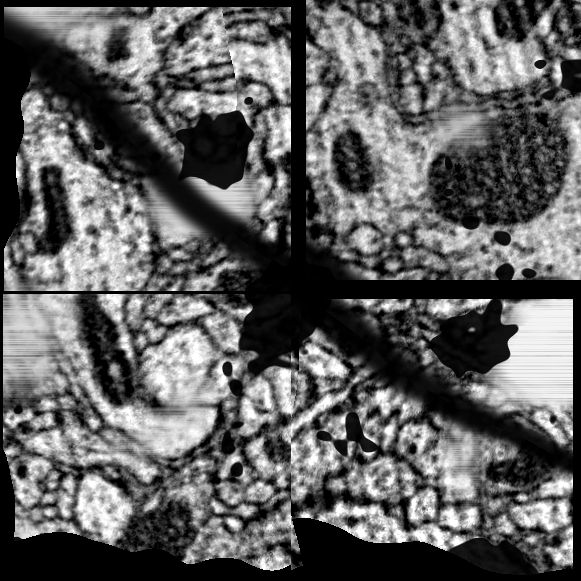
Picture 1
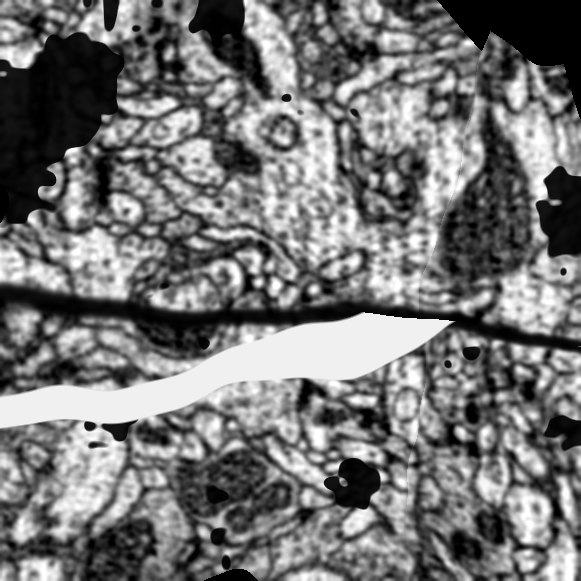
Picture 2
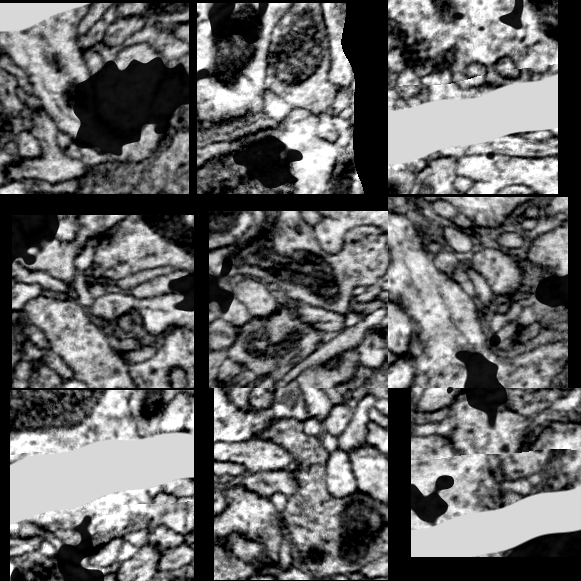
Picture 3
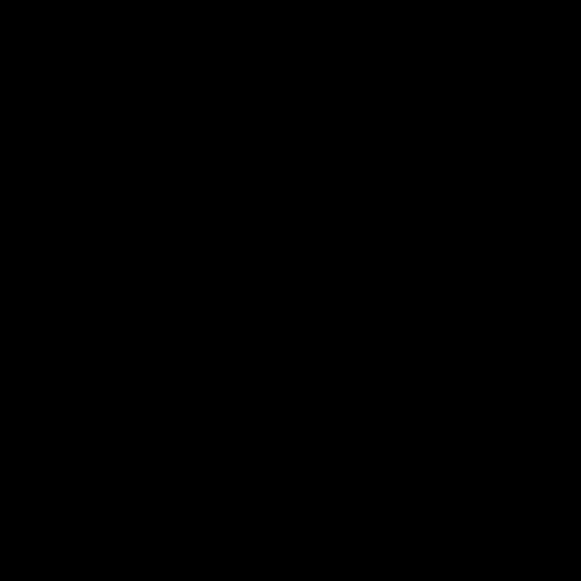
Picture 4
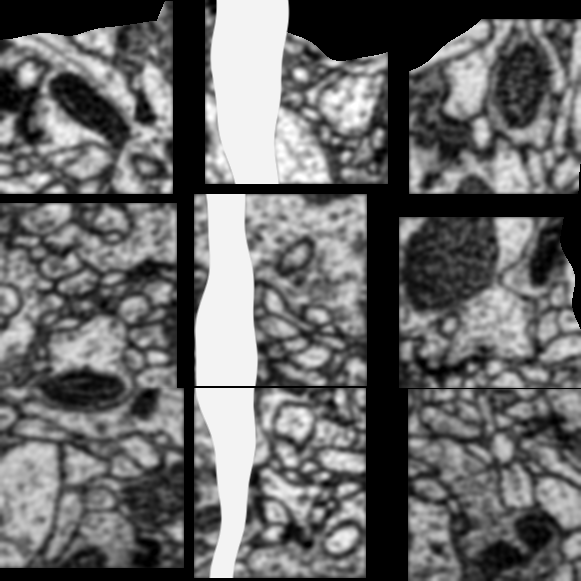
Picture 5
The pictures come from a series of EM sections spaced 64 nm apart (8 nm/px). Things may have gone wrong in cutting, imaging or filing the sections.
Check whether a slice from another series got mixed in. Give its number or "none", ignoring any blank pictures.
none

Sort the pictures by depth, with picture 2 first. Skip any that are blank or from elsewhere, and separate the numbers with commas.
2, 5, 3, 1

